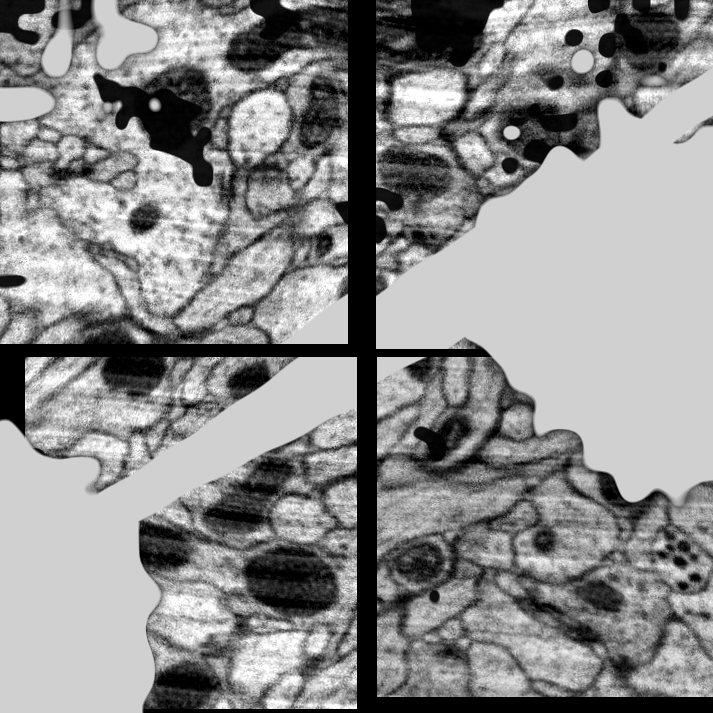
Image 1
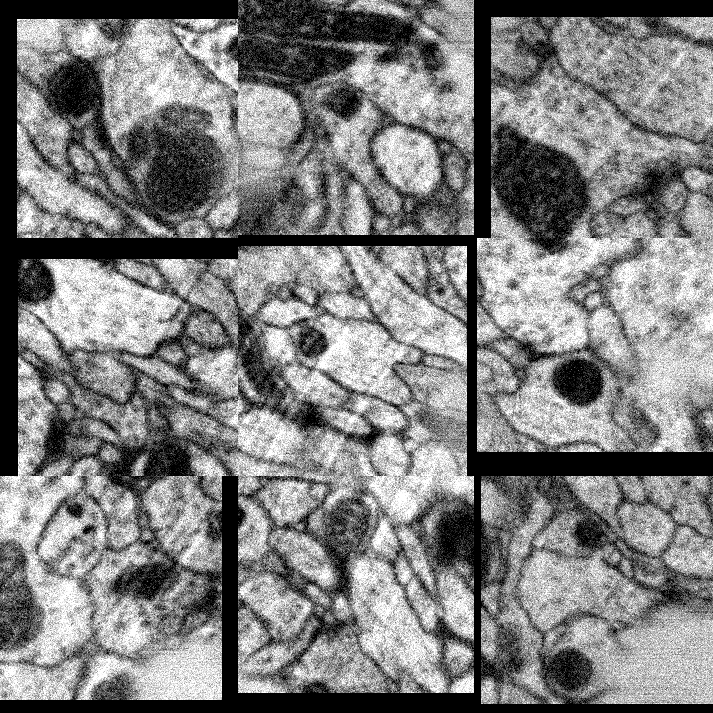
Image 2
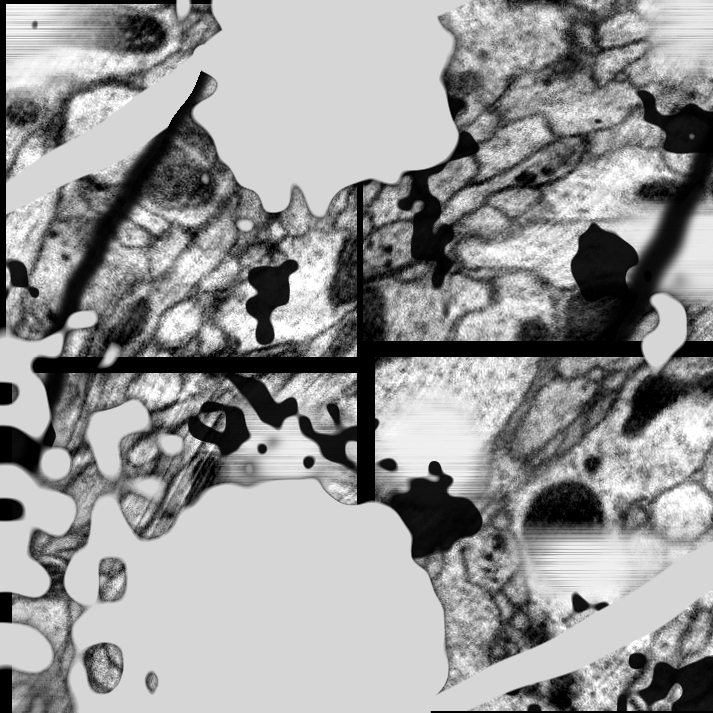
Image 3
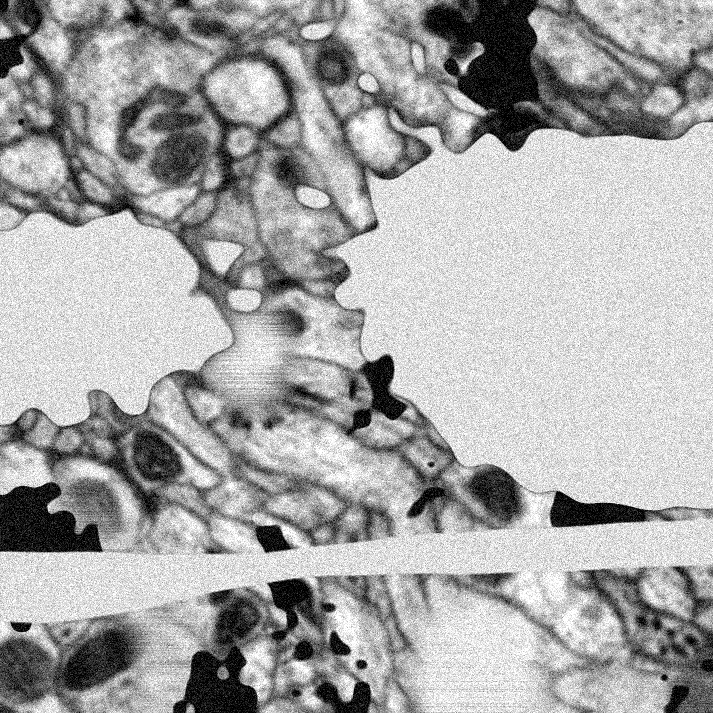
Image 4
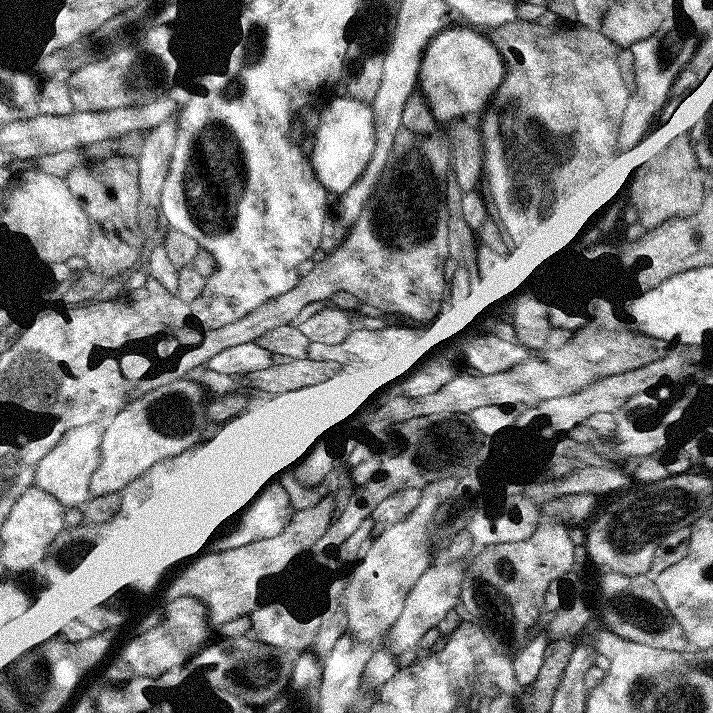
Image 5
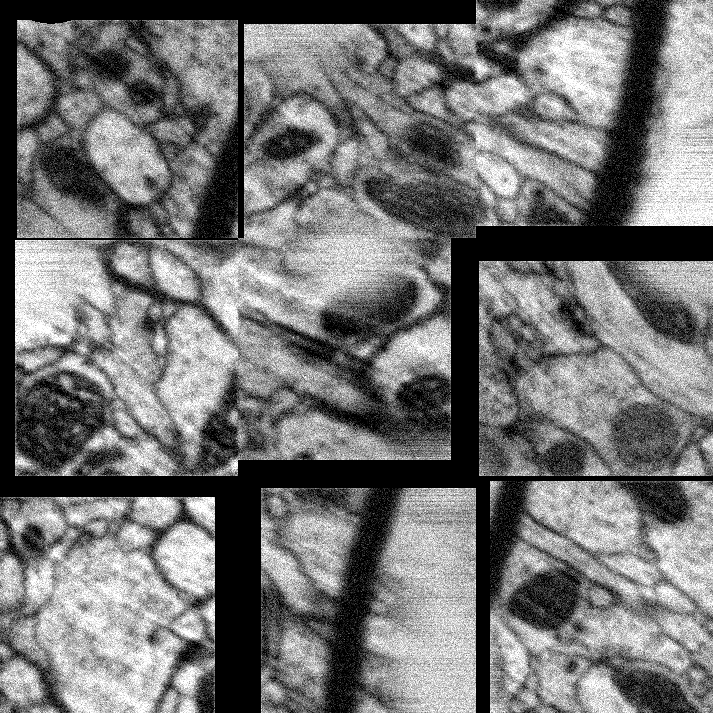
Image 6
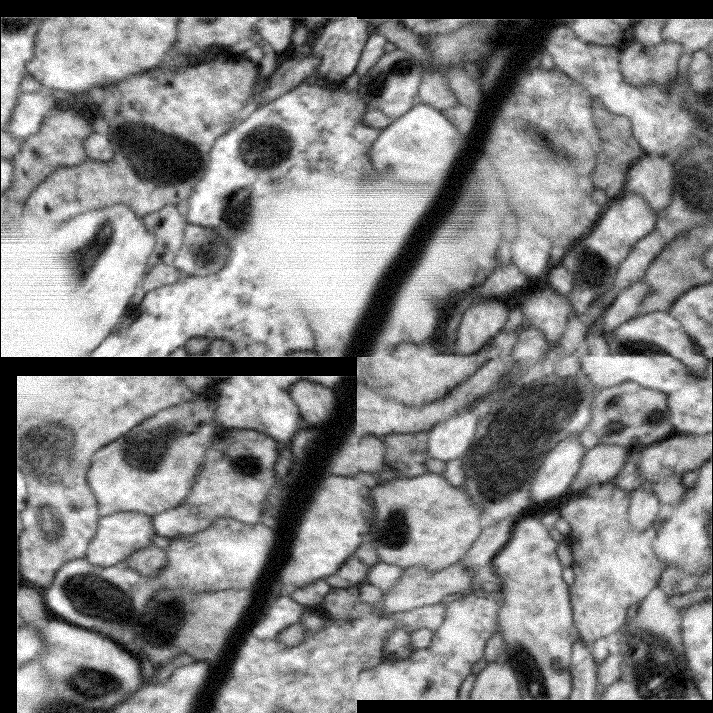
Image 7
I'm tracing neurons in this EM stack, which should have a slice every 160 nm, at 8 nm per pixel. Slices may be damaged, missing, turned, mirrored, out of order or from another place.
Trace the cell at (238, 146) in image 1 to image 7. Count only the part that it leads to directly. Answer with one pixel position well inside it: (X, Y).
(411, 149)

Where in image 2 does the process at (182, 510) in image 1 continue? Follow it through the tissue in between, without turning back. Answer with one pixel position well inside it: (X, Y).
(519, 653)

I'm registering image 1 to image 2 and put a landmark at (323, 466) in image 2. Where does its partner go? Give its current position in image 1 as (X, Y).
(428, 488)

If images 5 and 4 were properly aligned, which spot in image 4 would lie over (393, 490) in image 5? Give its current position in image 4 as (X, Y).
(324, 482)

